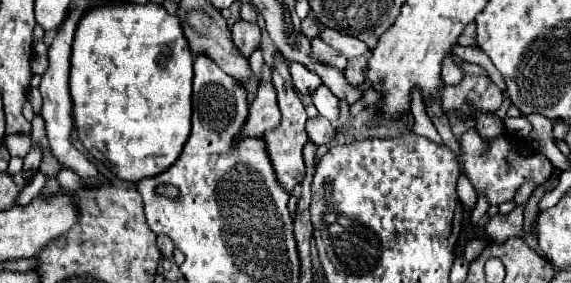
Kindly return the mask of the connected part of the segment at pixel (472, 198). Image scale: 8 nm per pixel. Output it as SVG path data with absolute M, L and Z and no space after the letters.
M464 174L458 178L456 192L458 192L458 198L462 200L463 206L465 208L470 208L470 211L472 211L476 205L478 197L471 182L468 182L468 178L466 178Z

